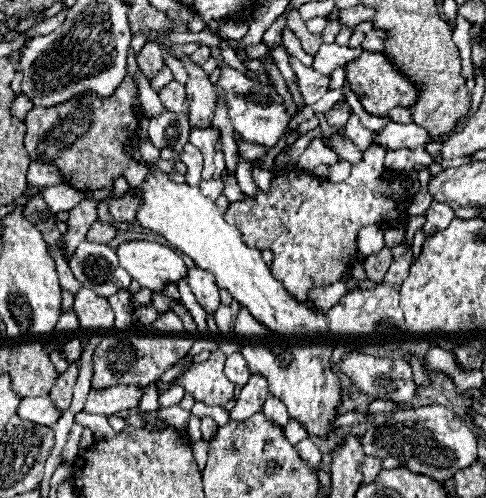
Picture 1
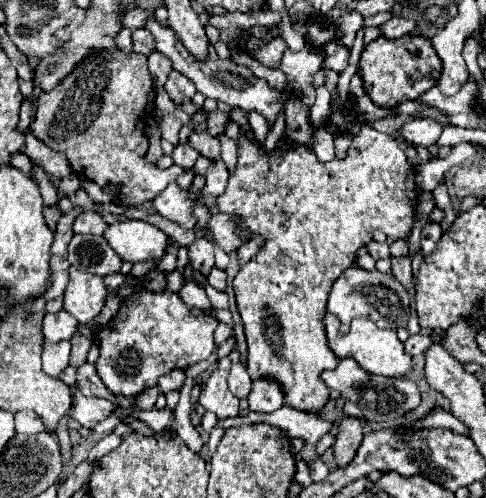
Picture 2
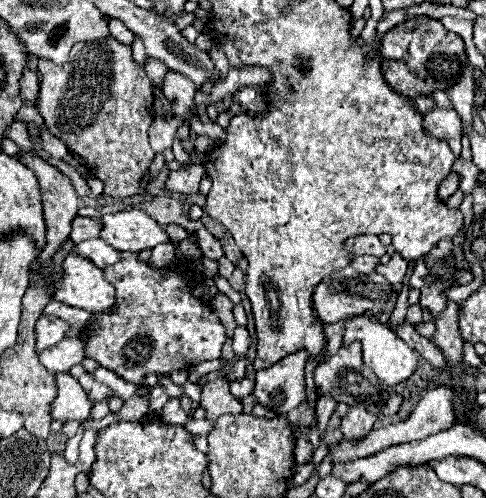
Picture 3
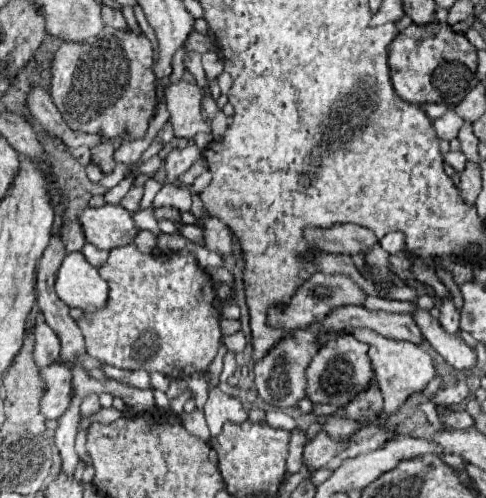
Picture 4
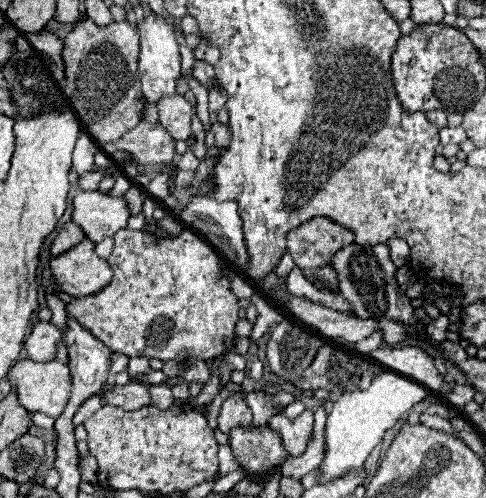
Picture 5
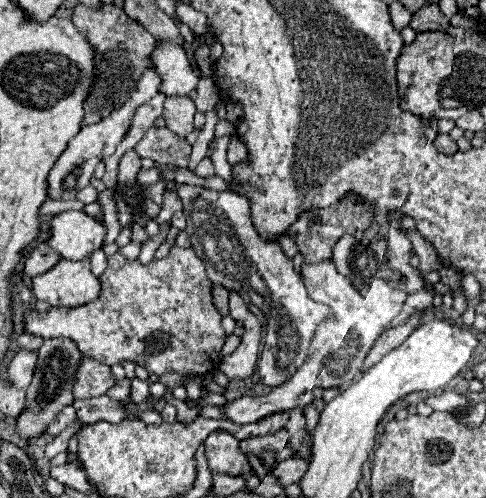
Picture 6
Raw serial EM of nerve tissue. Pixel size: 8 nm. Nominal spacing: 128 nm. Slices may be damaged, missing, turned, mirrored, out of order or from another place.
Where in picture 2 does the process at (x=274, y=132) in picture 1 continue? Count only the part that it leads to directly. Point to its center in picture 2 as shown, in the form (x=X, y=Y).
(x=237, y=86)

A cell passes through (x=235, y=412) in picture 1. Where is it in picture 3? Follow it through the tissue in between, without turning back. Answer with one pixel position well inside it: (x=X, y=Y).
(x=282, y=387)

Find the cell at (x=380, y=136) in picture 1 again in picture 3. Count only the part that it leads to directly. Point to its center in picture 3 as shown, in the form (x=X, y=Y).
(x=443, y=124)

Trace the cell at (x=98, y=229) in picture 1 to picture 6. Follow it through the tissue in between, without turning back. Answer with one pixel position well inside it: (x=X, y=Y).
(x=43, y=259)

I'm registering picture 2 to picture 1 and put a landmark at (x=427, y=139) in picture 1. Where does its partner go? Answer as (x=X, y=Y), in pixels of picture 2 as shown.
(x=421, y=131)

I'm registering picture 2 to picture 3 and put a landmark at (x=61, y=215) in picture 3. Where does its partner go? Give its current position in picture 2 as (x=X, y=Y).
(x=55, y=214)

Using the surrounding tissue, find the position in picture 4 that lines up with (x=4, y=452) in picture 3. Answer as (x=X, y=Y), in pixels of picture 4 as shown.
(x=9, y=449)

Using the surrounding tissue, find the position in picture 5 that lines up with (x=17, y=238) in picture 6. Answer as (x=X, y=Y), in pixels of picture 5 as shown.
(x=28, y=220)

